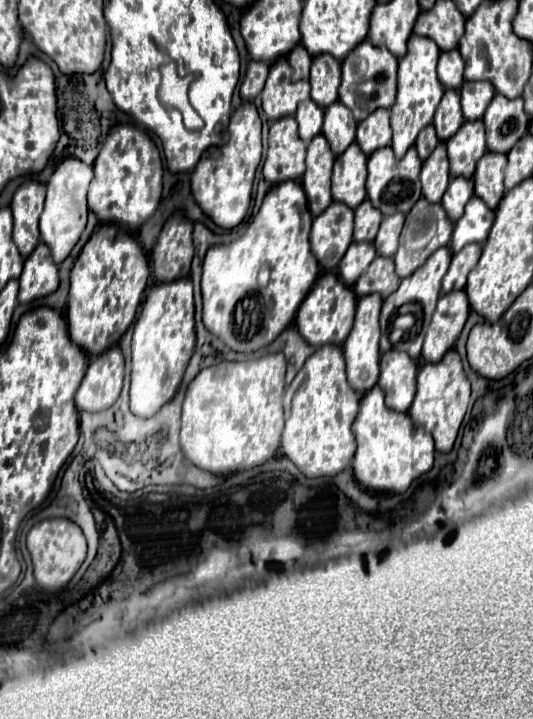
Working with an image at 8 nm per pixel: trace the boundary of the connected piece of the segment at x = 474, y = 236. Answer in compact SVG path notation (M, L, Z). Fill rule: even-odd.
M473 196L465 206L465 214L455 222L451 250L459 252L465 244L485 242L489 236L489 228L493 226L493 220L495 212L489 210L483 200Z

